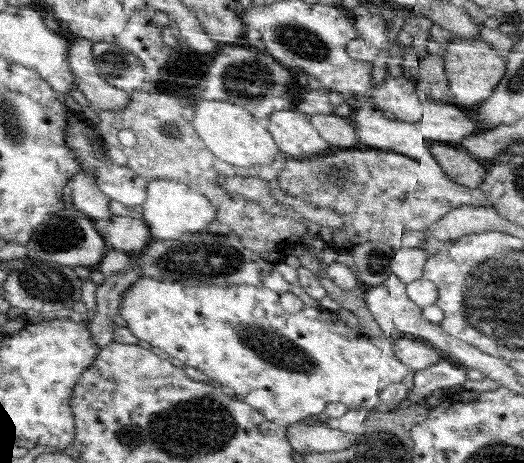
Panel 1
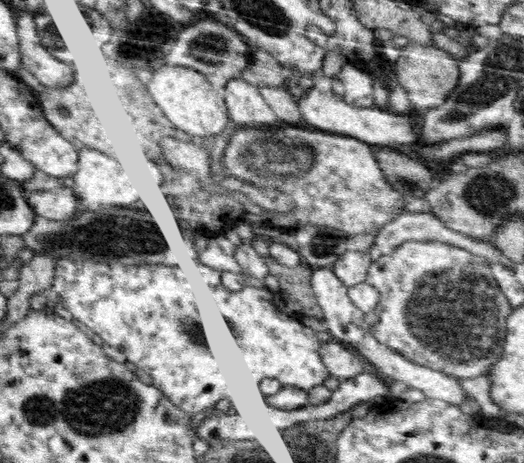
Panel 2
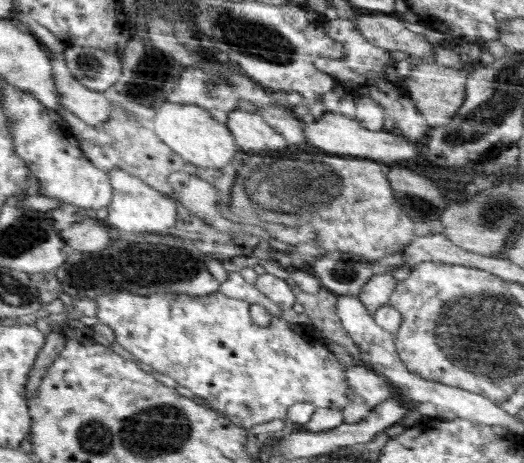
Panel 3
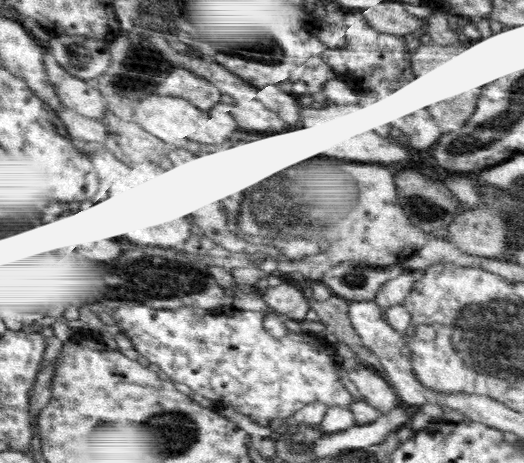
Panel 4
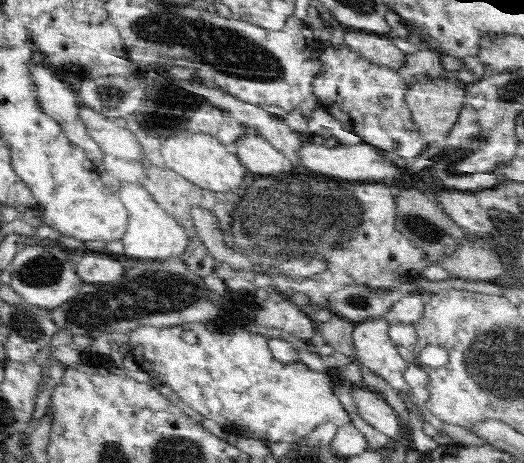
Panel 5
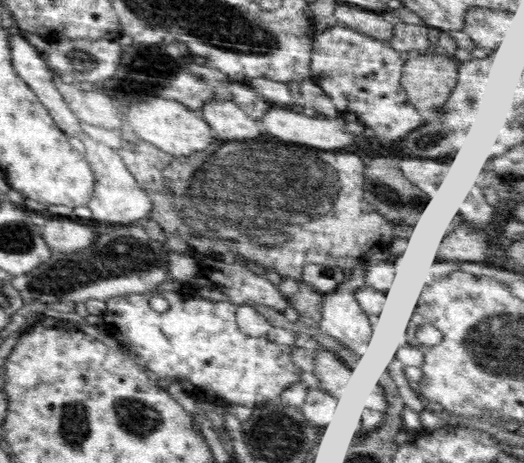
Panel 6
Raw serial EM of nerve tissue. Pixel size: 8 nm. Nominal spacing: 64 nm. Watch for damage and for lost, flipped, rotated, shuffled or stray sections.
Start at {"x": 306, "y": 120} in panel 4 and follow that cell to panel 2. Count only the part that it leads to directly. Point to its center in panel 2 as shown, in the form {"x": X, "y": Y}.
{"x": 322, "y": 108}

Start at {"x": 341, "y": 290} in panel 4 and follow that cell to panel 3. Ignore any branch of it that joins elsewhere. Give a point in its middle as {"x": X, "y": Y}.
{"x": 342, "y": 274}

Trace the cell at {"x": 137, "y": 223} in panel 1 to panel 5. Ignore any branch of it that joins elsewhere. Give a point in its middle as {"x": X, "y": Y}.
{"x": 93, "y": 269}

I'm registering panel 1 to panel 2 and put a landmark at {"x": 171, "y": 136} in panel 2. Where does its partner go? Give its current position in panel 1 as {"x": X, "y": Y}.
{"x": 216, "y": 169}

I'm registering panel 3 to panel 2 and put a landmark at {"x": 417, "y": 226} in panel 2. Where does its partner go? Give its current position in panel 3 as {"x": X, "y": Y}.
{"x": 434, "y": 247}

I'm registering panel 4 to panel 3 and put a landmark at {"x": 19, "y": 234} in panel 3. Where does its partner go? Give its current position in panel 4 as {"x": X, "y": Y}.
{"x": 7, "y": 228}

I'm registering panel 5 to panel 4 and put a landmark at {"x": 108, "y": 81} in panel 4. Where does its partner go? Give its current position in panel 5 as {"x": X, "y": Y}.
{"x": 136, "y": 120}

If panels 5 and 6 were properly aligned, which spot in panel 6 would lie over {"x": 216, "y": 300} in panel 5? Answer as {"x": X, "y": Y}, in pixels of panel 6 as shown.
{"x": 185, "y": 266}

